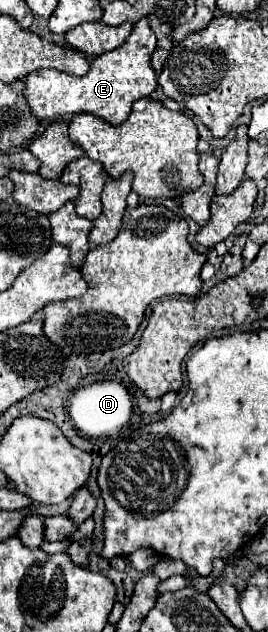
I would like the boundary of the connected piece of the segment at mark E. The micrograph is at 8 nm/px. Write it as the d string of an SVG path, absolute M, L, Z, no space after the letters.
M142 18L134 24L132 34L126 38L122 46L118 46L112 52L100 54L96 60L92 60L88 74L84 76L70 76L60 70L36 70L26 76L26 98L40 120L56 120L56 118L68 118L72 114L94 114L98 118L104 118L110 124L122 124L130 108L136 100L148 96L156 90L156 74L152 70L150 58L156 50L156 36L150 30L148 18Z

